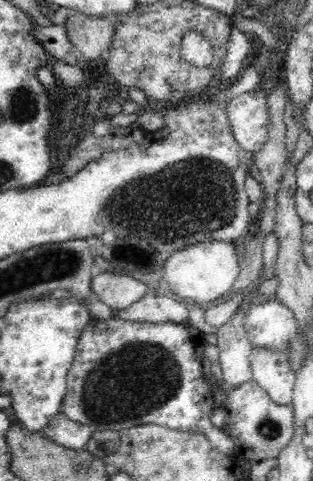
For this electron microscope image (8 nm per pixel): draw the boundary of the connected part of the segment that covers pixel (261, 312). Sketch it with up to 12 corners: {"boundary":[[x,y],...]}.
{"boundary":[[277,297],[244,317],[253,348],[282,350],[297,335]]}

